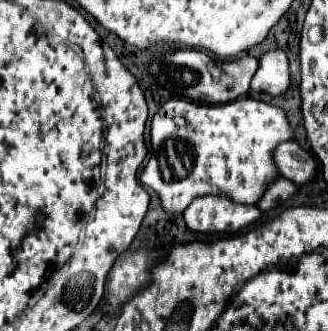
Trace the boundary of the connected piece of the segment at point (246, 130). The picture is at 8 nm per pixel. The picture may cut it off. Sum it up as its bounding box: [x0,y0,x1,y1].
[140,97,296,215]

